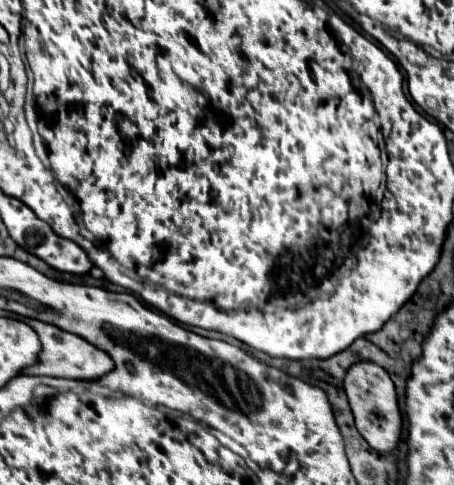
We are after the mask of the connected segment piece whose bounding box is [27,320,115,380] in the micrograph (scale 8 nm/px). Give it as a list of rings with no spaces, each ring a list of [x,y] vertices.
[[[31,320],[31,328],[39,334],[39,340],[43,344],[43,350],[41,350],[41,360],[39,364],[29,370],[27,374],[33,374],[33,376],[55,376],[55,378],[71,378],[71,380],[99,380],[101,376],[109,374],[115,364],[113,364],[113,358],[103,352],[103,350],[97,350],[97,346],[89,344],[85,338],[77,336],[77,334],[71,334],[71,332],[65,332],[53,324],[45,324],[41,320]]]

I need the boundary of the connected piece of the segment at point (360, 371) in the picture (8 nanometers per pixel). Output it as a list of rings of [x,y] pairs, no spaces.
[[[357,362],[349,368],[343,388],[347,392],[357,430],[369,442],[369,446],[377,452],[393,450],[397,446],[397,440],[401,434],[401,414],[399,414],[399,406],[397,406],[395,386],[393,386],[389,374],[375,362]]]

